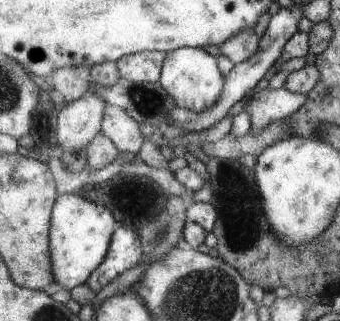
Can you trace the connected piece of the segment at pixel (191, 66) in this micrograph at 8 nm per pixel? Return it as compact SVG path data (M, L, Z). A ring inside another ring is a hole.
M182 46L165 54L159 82L166 93L174 98L176 106L193 112L211 108L219 101L223 89L222 75L216 67L216 59L210 53L190 46Z

